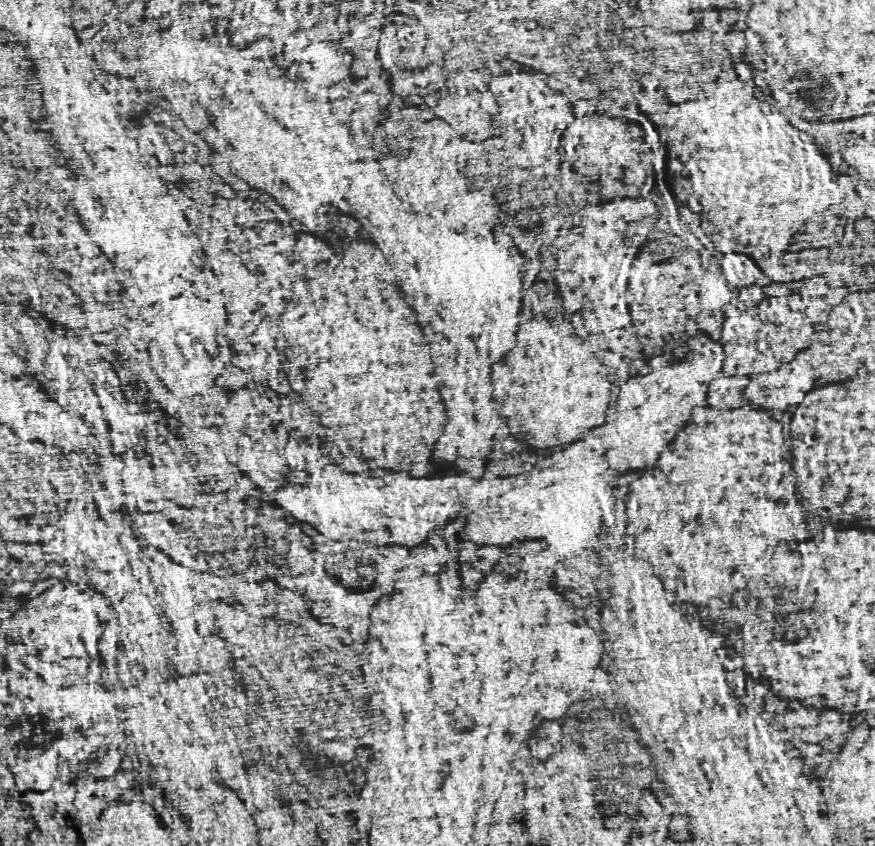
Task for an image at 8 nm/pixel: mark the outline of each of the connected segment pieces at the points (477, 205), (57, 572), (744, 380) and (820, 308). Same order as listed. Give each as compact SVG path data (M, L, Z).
M402 106L388 112L372 134L370 148L406 208L426 210L468 238L490 240L494 236L496 214L486 184L484 154L476 142L462 138L432 110Z
M46 562L46 565L42 565L39 569L41 569L41 572L50 572L51 578L55 579L62 579L66 577L66 570L67 566L65 564L61 565L56 562Z
M718 376L710 382L708 390L708 406L714 410L736 410L746 404L746 388L750 376Z
M814 300L814 302L810 302L810 304L806 306L804 316L816 326L816 324L822 324L822 322L828 320L830 310L832 310L832 306L830 306L826 300Z

